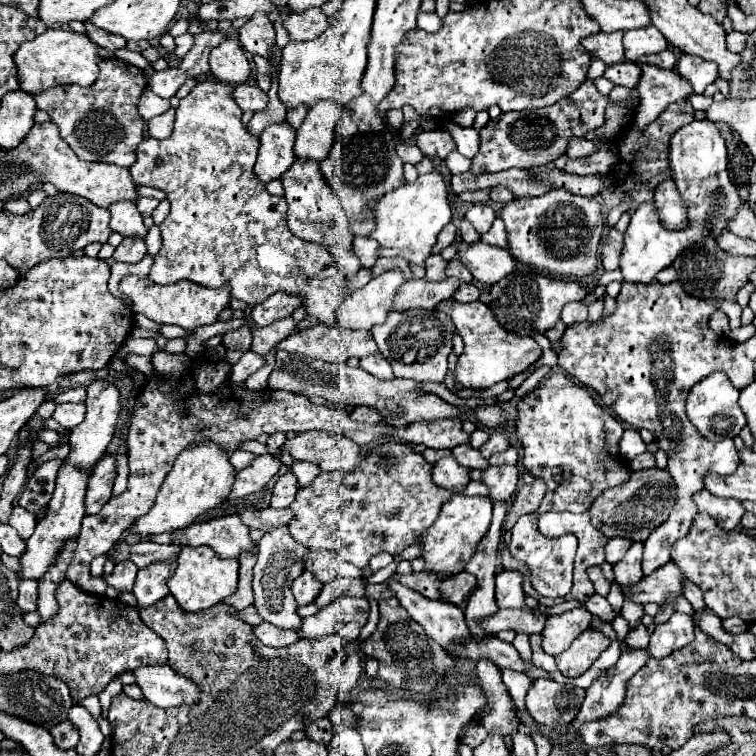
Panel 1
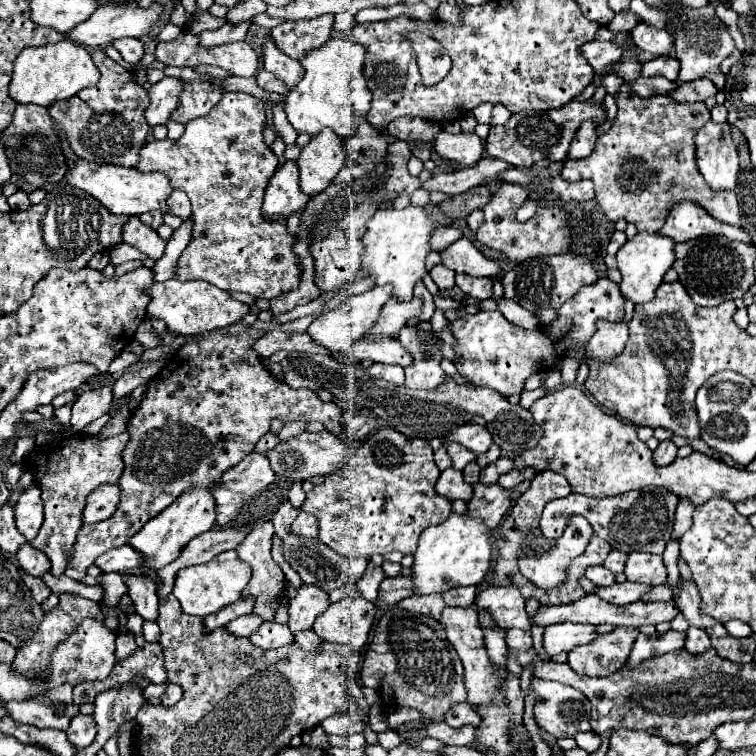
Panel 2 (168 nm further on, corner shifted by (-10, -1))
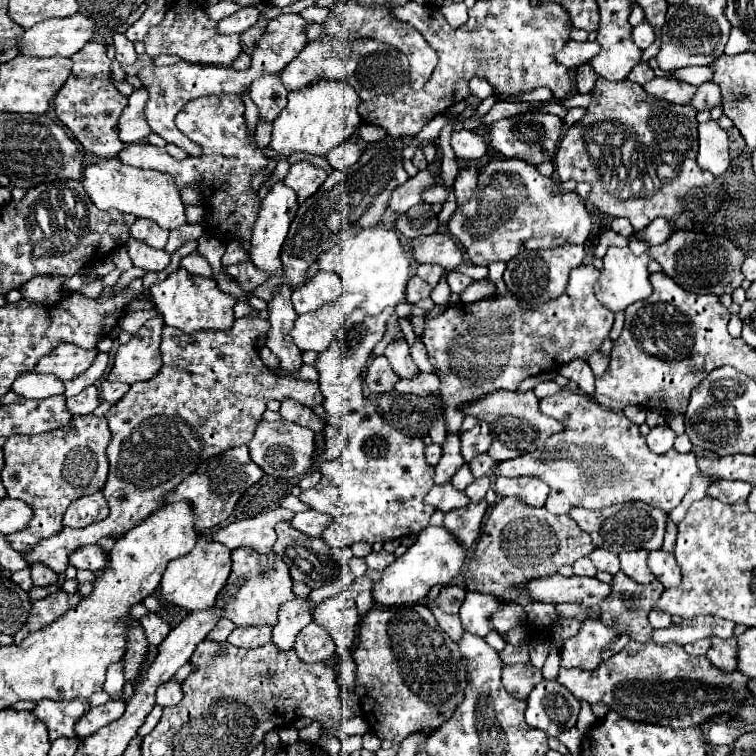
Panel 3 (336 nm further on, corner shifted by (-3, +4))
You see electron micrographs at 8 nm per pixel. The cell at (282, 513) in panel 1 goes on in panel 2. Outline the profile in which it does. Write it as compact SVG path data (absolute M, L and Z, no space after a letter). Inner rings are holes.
M300 512L294 524L290 526L290 534L306 536L306 538L316 538L316 530L318 530L316 518L312 518L312 514L306 514L306 512Z

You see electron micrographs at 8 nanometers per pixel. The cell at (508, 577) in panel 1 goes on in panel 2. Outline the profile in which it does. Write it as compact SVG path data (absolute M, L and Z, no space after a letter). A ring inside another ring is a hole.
M488 586L476 598L476 608L486 608L498 626L531 631L528 614L524 610L524 596L518 586Z

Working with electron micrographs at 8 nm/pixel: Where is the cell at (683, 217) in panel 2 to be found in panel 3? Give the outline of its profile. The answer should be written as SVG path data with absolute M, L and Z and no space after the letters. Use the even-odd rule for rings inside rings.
M655 219L651 221L651 225L647 229L641 229L639 233L635 233L637 239L641 241L647 241L649 245L661 245L661 241L669 239L669 235L673 233L673 227L669 225L667 219Z

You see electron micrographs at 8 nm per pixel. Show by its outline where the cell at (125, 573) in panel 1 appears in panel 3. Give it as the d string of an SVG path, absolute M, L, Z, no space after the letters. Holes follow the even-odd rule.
M149 613L149 615L143 617L139 623L141 623L141 627L145 629L145 637L147 637L147 641L149 641L153 647L159 647L161 641L163 641L163 639L167 637L167 633L171 631L169 623L163 621L157 613Z

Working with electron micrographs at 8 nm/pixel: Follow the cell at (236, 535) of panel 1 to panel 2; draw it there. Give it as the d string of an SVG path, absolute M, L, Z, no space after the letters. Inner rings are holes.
M256 520L256 522L246 524L246 528L248 528L248 534L244 536L244 540L236 548L236 552L238 552L238 558L252 568L252 580L244 588L242 596L244 598L254 596L256 598L254 612L260 614L264 620L272 620L276 604L278 604L278 596L282 592L282 580L284 580L284 572L280 570L280 566L270 556L270 544L272 544L272 536L274 536L274 526L272 526L272 522Z

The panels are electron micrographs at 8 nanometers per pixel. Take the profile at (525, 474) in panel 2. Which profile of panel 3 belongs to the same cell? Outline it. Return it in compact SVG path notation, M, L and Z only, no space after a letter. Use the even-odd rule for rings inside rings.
M497 477L493 489L499 497L517 497L531 507L543 507L549 495L549 487L535 477Z

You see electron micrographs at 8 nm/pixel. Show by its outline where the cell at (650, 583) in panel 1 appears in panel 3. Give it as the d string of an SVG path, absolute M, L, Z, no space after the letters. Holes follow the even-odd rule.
M559 573L549 577L537 577L525 583L525 591L531 601L539 603L579 603L583 607L599 605L609 593L611 585L601 583L595 577L563 577Z

